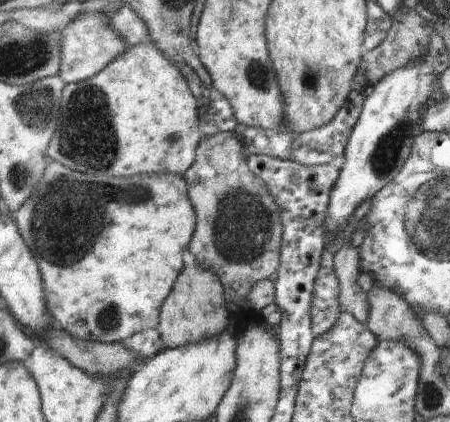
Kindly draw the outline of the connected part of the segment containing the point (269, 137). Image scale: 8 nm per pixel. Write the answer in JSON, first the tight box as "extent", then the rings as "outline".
{"extent":[239,90,368,166],"outline":[[[352,90],[335,114],[335,117],[324,126],[306,132],[291,132],[283,130],[266,130],[263,128],[241,127],[239,134],[244,140],[244,147],[249,155],[263,154],[266,156],[281,158],[299,162],[306,166],[318,166],[333,163],[337,156],[344,155],[344,149],[348,142],[348,137],[352,132],[353,126],[357,123],[361,115],[362,102],[367,97],[368,90],[364,93]]]}

